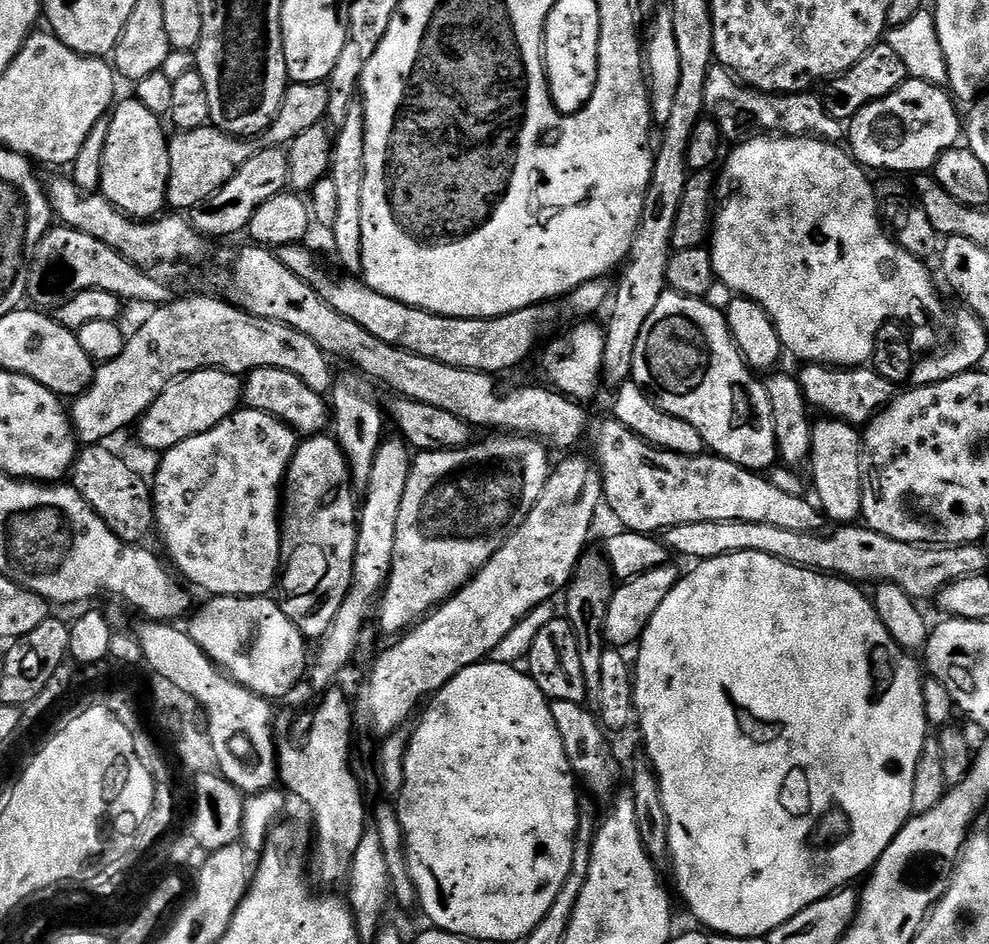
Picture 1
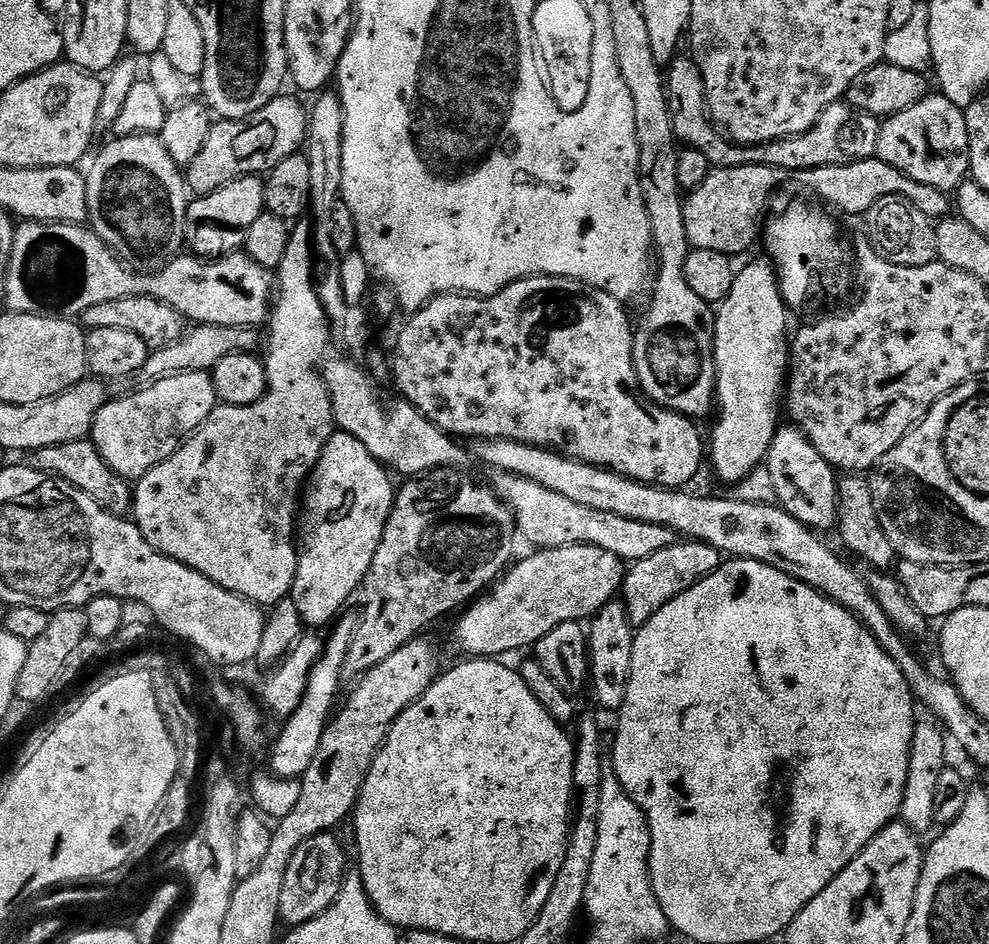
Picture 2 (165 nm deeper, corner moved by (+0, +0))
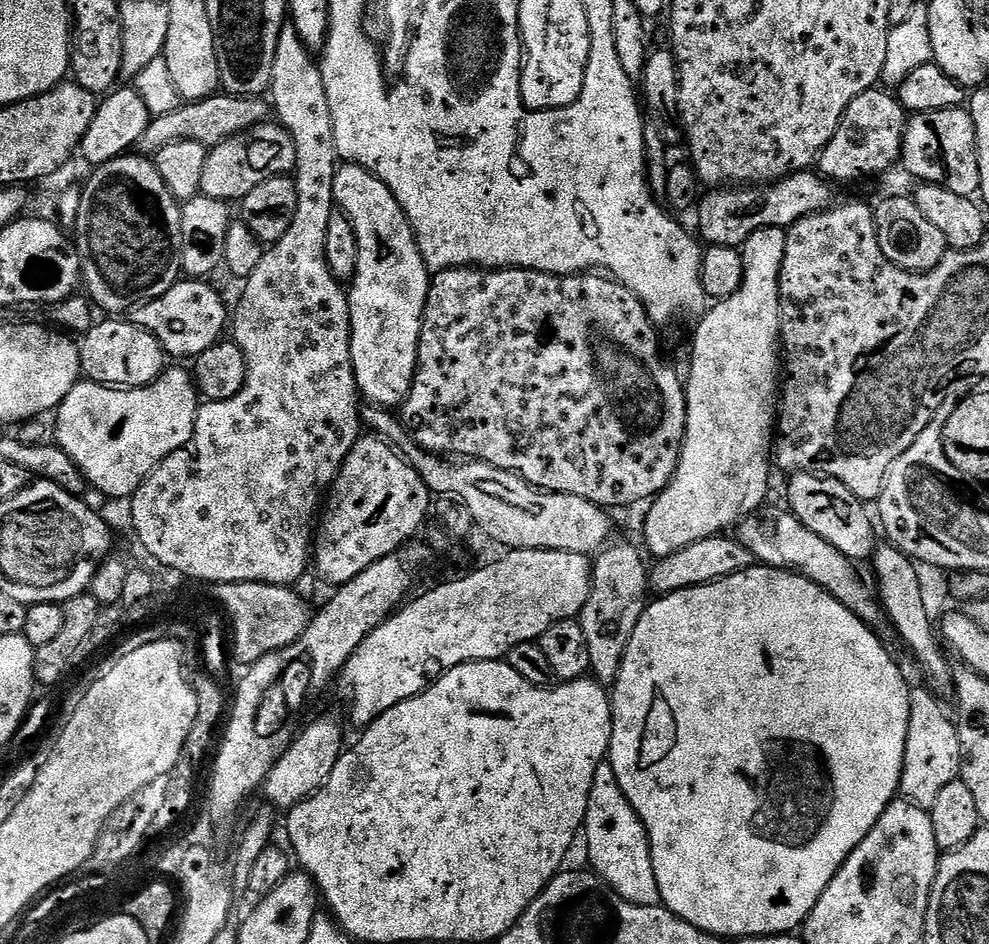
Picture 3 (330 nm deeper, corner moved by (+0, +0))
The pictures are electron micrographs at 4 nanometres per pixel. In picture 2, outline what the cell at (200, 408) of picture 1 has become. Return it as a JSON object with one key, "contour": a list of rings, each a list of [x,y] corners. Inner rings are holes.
{"contour":[[[183,372],[173,376],[163,376],[160,380],[151,381],[141,392],[132,392],[129,396],[120,396],[109,399],[102,410],[94,418],[92,435],[90,437],[93,446],[102,454],[106,466],[114,470],[122,479],[135,482],[141,480],[154,466],[161,464],[166,458],[170,458],[180,448],[180,445],[197,432],[210,418],[210,414],[217,406],[214,382],[208,372]]]}

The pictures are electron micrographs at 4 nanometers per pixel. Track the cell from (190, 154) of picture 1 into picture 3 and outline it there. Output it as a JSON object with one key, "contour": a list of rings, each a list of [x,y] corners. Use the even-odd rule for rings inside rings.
{"contour":[[[276,122],[255,124],[250,130],[226,138],[226,142],[211,149],[202,169],[201,196],[225,202],[239,202],[254,186],[262,186],[275,176],[288,176],[295,169],[294,142],[285,128]]]}

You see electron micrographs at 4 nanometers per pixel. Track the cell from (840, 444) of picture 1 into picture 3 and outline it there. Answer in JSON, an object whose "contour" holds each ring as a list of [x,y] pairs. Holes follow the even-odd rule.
{"contour":[[[884,542],[877,547],[870,557],[872,572],[876,575],[874,592],[878,597],[878,603],[884,609],[884,615],[891,627],[896,628],[898,635],[904,639],[906,647],[912,651],[914,659],[920,663],[924,671],[923,683],[929,692],[936,696],[941,702],[948,702],[956,695],[954,680],[952,678],[953,667],[948,664],[944,657],[941,639],[938,637],[937,629],[934,627],[934,620],[928,617],[928,608],[924,605],[924,588],[920,585],[920,576],[916,573],[917,565],[912,557],[900,551],[895,544]]]}

